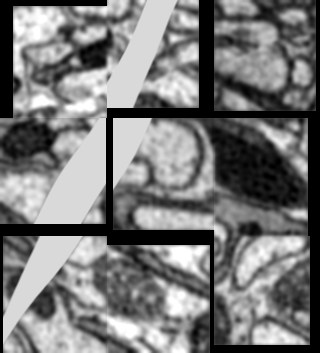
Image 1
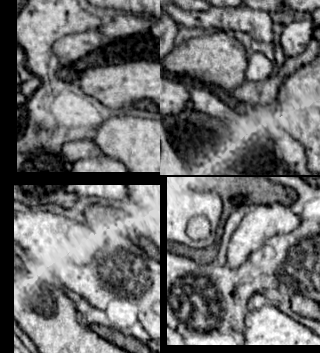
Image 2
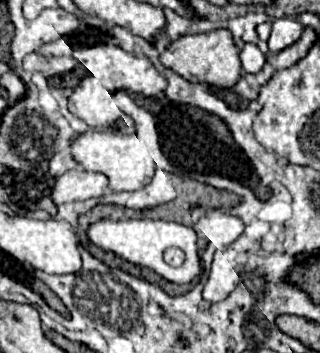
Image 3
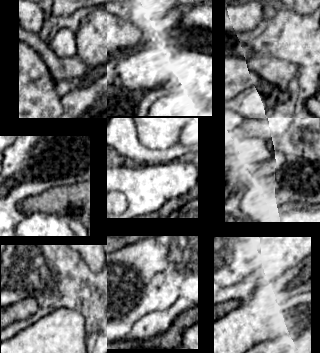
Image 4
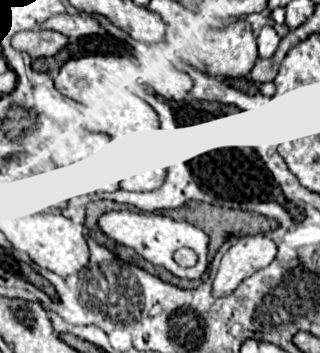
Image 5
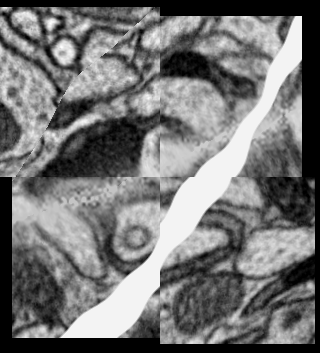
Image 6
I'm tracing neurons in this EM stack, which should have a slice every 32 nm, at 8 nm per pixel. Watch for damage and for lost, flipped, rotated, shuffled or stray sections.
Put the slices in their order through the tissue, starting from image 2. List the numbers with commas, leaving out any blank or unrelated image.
2, 4, 1, 5, 6, 3

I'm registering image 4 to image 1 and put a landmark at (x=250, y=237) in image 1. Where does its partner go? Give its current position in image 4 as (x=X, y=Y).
(x=76, y=228)

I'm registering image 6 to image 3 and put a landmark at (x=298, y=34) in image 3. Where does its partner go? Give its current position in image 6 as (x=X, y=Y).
(x=12, y=24)

